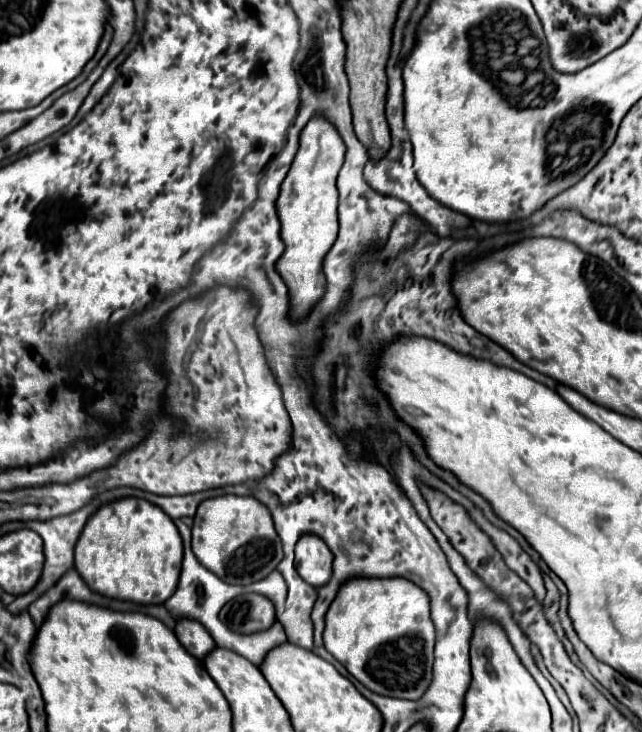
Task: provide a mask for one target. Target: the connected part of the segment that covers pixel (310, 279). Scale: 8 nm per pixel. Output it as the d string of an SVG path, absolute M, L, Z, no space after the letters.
M313 118L301 132L299 152L281 184L277 212L281 220L281 238L285 252L277 260L277 270L291 294L291 316L301 318L325 292L321 262L337 238L337 174L345 160L345 144L333 124L325 118Z

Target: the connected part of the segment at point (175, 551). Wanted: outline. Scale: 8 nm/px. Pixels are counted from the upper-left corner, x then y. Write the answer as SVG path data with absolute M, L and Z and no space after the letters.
M121 498L101 506L75 544L75 568L91 590L131 602L165 602L177 588L183 544L173 520L141 498Z

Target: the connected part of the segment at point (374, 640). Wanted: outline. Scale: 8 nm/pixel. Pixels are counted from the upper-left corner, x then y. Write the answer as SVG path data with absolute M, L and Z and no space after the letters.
M351 578L327 610L323 642L327 652L339 660L347 672L365 688L381 696L419 700L431 682L431 664L434 662L435 627L429 614L429 596L407 578Z

